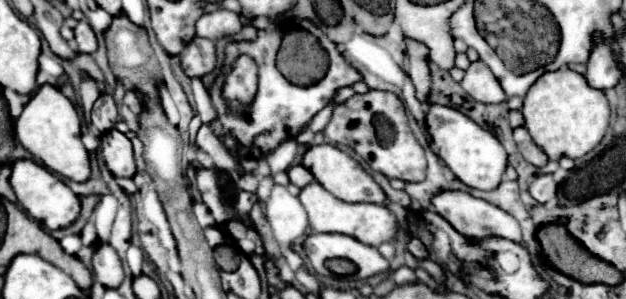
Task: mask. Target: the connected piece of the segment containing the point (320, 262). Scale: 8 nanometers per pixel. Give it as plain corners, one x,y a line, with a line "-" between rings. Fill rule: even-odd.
310,234
304,242
310,268
318,275
334,276
324,262
344,258
356,264
356,272
346,280
366,280
390,268
390,262
376,250
346,234

